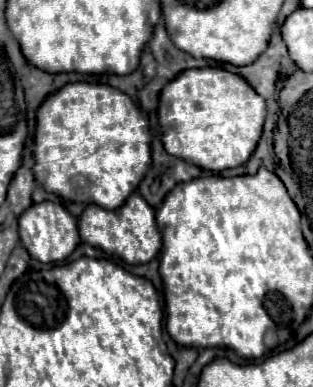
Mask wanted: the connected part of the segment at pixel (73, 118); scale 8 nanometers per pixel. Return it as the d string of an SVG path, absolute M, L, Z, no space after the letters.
M75 82L63 86L61 90L47 96L47 100L37 110L33 152L33 173L37 184L69 202L87 202L109 210L121 208L121 204L125 204L129 194L137 190L137 184L149 170L151 136L145 126L149 126L149 122L141 108L137 108L125 92L109 84Z

